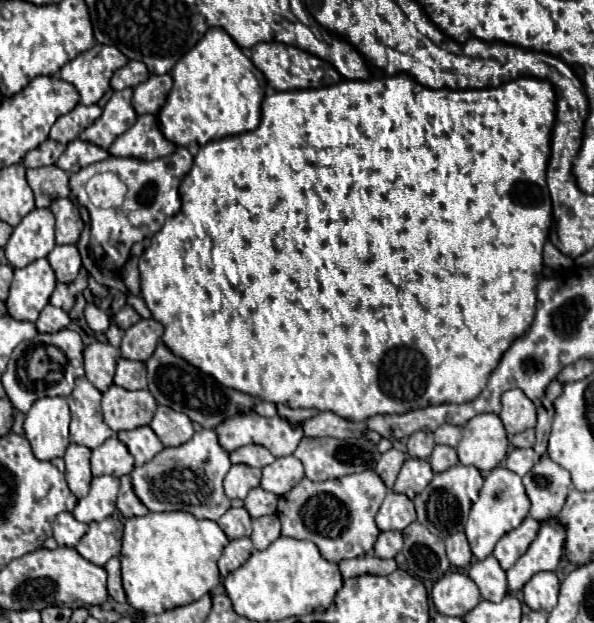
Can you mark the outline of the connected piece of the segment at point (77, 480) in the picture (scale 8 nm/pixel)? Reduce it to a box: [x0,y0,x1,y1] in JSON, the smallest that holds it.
[66,444,92,498]

